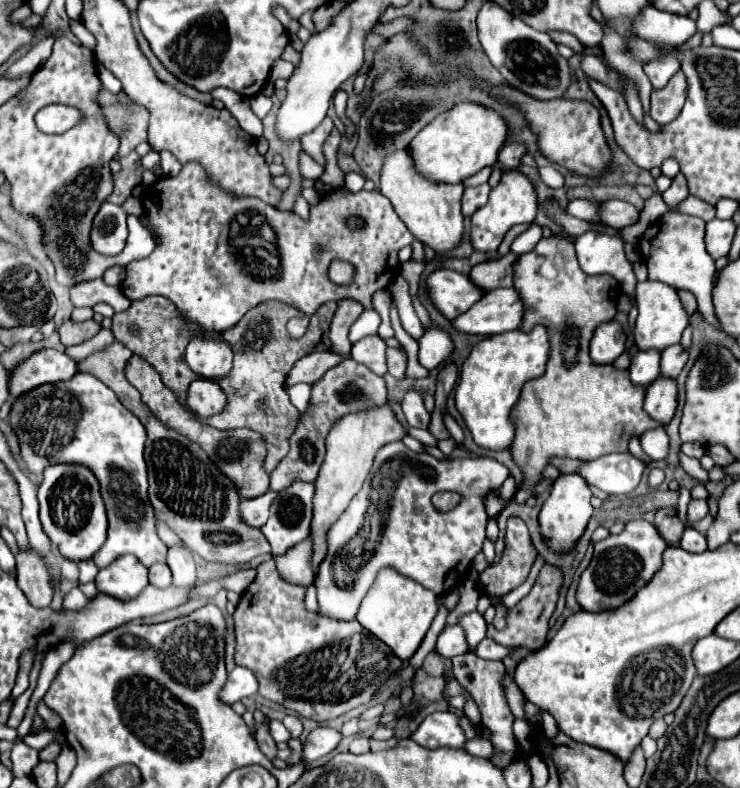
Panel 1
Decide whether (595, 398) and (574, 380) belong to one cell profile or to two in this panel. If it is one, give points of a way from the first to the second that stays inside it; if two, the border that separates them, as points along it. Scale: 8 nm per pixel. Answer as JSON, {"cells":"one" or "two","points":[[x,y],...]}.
{"cells":"one","points":[[583,392]]}

